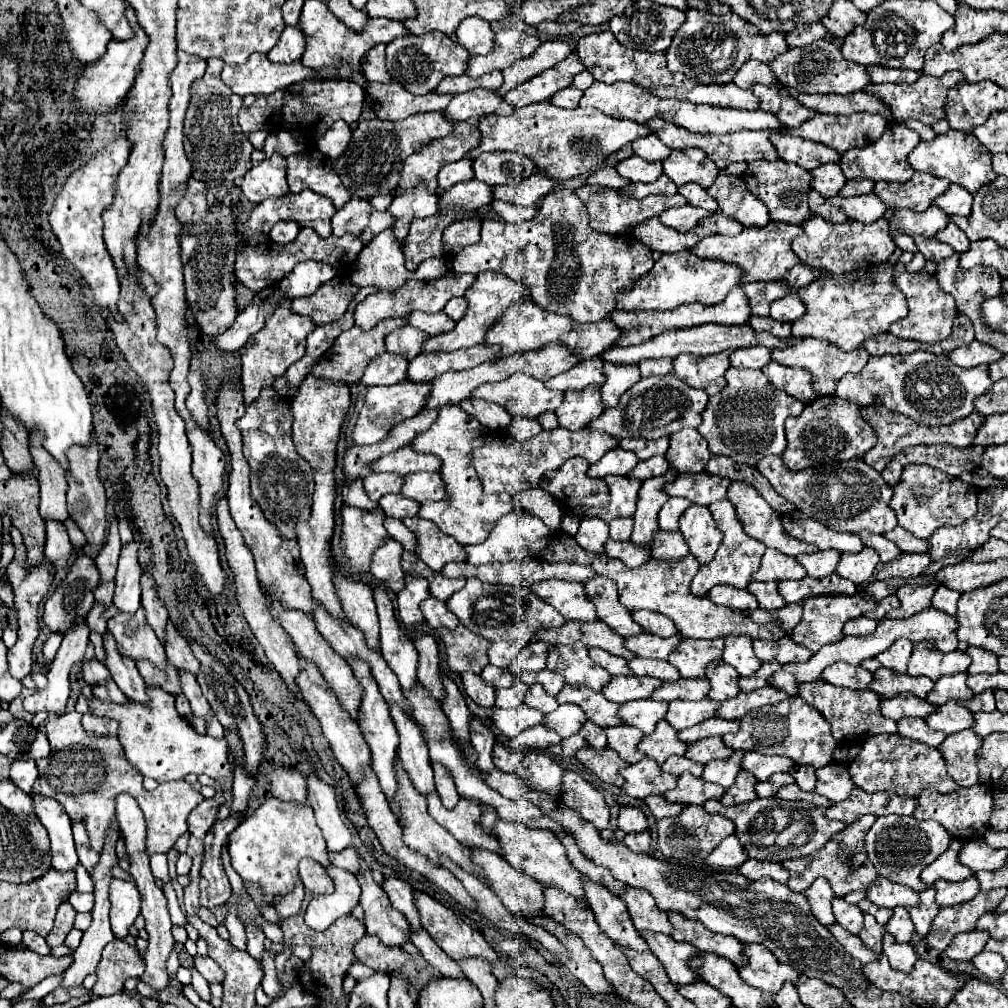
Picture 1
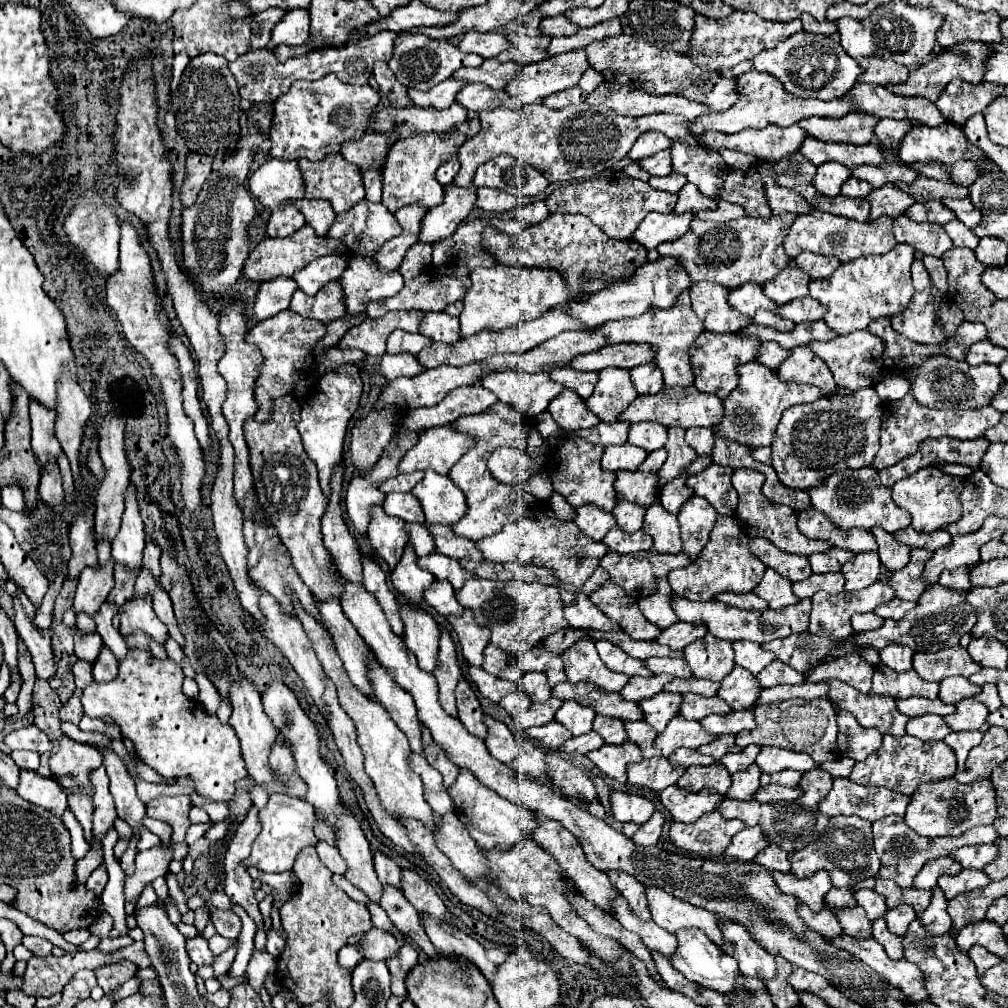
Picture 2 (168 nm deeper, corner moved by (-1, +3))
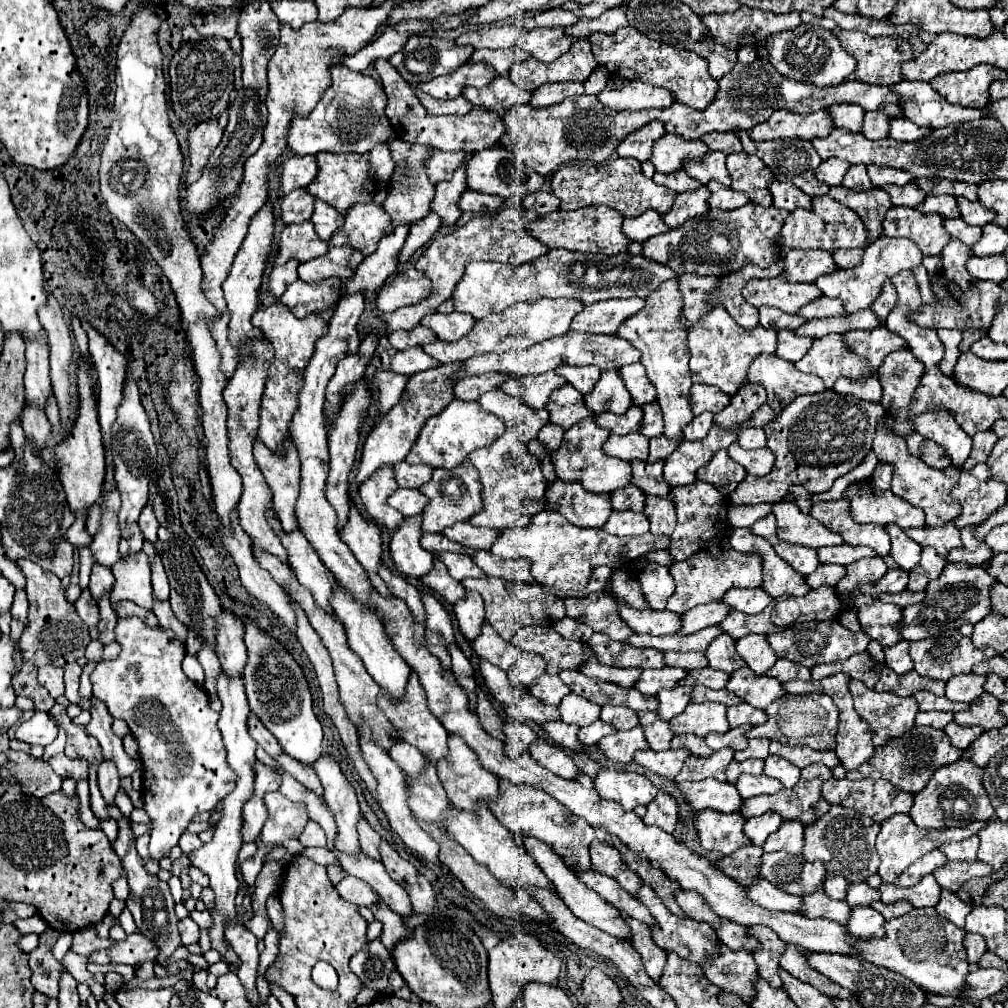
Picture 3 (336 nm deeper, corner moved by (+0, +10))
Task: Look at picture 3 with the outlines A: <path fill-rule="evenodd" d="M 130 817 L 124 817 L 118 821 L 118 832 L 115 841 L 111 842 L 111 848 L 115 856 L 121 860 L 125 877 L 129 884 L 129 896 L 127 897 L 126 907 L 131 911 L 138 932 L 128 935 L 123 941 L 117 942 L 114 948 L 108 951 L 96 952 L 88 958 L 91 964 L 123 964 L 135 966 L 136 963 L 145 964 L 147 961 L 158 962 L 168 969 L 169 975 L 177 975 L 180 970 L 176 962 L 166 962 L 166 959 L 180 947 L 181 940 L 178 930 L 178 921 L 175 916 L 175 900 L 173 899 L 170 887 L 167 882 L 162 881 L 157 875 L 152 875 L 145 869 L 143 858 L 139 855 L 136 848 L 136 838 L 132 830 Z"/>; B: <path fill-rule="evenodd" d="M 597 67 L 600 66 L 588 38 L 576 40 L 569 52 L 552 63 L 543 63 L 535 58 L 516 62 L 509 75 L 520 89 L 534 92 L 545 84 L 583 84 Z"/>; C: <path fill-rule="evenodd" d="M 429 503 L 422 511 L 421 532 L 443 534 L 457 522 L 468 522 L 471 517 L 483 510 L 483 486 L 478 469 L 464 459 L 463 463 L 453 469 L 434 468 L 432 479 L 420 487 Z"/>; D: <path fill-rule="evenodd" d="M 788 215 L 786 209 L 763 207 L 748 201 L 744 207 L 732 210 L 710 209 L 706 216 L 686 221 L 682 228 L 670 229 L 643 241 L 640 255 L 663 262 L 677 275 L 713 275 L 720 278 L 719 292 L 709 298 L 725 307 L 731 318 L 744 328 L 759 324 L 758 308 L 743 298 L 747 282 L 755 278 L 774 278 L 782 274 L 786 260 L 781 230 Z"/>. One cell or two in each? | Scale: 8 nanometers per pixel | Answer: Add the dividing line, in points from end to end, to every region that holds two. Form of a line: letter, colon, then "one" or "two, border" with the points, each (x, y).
A: two, border (138, 932), (150, 938), (158, 946), (159, 951), (156, 961)
B: one
C: one
D: two, border (784, 249), (764, 267), (749, 263), (719, 277)

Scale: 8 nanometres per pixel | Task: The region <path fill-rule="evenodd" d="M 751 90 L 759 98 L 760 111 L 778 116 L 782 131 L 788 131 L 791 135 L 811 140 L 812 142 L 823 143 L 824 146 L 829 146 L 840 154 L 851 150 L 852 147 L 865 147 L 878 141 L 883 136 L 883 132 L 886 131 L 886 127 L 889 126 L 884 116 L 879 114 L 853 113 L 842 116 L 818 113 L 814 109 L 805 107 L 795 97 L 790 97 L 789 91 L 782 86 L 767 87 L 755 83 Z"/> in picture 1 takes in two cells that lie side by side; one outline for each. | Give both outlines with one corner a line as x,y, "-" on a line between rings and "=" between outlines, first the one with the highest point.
755,83
751,87
753,94
759,98
759,109
778,116
782,131
799,127
800,123
812,119
818,111
808,109
795,97
789,96
789,91
782,86
771,86
=
816,113
812,119
799,124
799,127
793,127
788,133
799,138
811,140
816,143
823,143
832,150
838,151
840,154
851,150
852,147
865,147
870,143
878,141
883,136
883,132
888,127
887,120
884,116
871,113
853,113
851,115
831,115
824,113

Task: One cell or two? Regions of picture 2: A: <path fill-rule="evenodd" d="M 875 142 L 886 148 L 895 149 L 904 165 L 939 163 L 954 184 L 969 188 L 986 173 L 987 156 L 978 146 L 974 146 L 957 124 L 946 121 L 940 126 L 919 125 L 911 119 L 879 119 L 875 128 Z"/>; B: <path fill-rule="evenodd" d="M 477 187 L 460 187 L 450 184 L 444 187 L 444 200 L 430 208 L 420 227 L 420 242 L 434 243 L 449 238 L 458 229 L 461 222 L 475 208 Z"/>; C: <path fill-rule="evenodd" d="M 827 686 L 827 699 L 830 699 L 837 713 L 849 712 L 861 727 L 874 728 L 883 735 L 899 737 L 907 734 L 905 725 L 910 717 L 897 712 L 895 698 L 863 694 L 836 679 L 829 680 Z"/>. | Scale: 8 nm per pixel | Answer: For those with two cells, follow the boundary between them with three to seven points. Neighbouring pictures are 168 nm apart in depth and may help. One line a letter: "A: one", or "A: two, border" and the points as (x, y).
A: two, border (919, 125), (914, 126), (901, 139), (896, 150)
B: one
C: one

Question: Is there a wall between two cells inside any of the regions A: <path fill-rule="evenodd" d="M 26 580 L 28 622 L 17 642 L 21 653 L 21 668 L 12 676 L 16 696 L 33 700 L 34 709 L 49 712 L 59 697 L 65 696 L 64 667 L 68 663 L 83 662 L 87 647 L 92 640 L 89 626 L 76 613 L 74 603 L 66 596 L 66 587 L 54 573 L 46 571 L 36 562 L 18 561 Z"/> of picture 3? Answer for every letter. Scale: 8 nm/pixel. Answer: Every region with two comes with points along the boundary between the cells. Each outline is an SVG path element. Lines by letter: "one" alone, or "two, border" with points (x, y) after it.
A: two, border (63, 668), (43, 665), (37, 671), (38, 682), (54, 699)

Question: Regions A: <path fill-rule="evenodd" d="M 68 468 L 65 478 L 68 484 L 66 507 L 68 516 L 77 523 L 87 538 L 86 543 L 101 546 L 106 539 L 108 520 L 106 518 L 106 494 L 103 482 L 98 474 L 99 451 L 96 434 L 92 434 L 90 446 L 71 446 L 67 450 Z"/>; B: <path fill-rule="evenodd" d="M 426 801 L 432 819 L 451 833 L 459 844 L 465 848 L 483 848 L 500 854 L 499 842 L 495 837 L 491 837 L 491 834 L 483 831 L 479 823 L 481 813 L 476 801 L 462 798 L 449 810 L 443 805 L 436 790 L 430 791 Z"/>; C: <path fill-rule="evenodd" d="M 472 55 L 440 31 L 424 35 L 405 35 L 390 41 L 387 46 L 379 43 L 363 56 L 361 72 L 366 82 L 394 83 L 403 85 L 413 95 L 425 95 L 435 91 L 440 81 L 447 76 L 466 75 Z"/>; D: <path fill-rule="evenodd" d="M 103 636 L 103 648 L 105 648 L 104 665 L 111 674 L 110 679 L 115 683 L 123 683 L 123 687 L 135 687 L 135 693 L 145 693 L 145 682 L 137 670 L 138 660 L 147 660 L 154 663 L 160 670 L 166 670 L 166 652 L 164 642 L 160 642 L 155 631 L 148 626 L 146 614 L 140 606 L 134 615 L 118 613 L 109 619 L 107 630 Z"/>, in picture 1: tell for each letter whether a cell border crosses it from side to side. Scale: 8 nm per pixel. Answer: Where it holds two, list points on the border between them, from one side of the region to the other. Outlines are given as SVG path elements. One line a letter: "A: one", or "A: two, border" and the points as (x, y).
A: one
B: one
C: two, border (386, 46), (385, 67), (392, 79)
D: two, border (107, 630), (115, 640), (118, 650), (135, 662)

